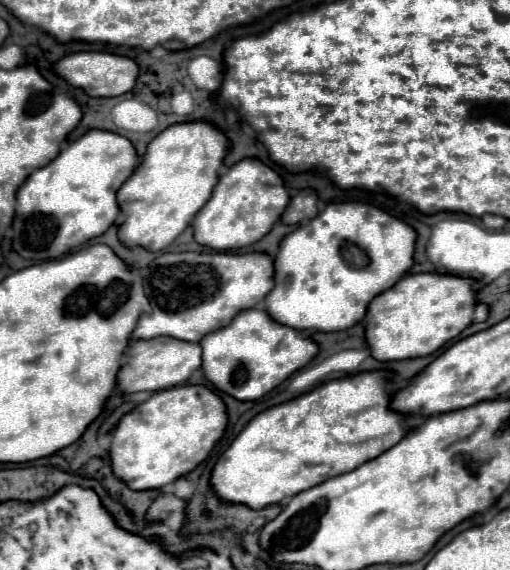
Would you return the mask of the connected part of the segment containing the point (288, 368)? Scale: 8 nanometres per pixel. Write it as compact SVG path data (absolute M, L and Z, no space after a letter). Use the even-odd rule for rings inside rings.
M263 307L241 311L231 325L217 329L213 335L201 339L203 347L203 375L223 393L233 395L239 401L255 401L267 395L271 389L287 381L295 371L303 369L317 353L315 341L301 331L281 327L273 323Z

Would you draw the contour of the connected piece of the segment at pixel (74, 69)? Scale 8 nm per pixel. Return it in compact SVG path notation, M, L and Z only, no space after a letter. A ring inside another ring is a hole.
M85 51L85 53L71 53L65 59L61 59L55 67L55 71L67 79L69 85L85 89L91 97L117 97L123 93L129 93L139 77L139 65L121 55L113 53L101 53L101 51Z

